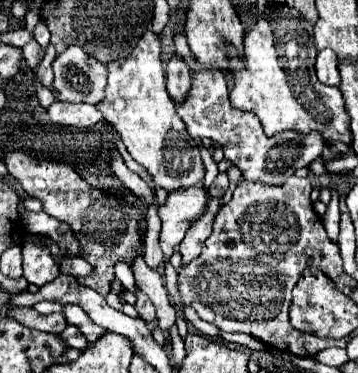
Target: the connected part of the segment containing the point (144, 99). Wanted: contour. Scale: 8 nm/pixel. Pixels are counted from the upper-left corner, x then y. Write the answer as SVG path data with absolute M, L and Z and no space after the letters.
M144 31L138 39L136 49L124 59L106 63L108 85L104 99L96 109L110 121L120 133L128 153L150 171L154 187L174 191L178 187L190 187L204 179L204 165L194 139L184 131L182 119L176 115L174 101L166 89L164 63L160 59L162 39L154 31Z

